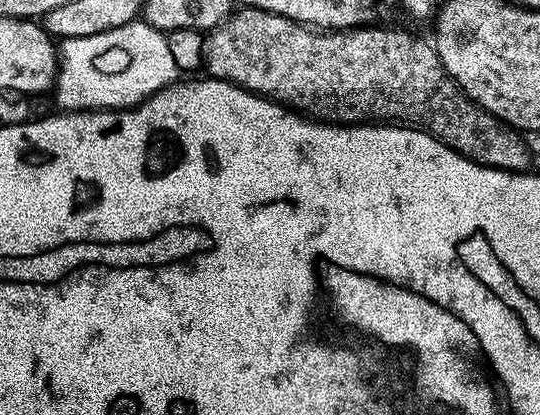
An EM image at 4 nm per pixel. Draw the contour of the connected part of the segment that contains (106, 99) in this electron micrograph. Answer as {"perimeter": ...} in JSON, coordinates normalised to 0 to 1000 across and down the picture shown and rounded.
{"perimeter":[[[252,48],[202,77],[180,77],[180,87],[120,92],[113,101],[109,173],[98,210],[98,229],[124,270],[141,265],[241,265],[265,246],[280,227],[304,217],[333,186],[335,171],[320,154],[313,128],[309,82],[274,60],[267,48]]]}

